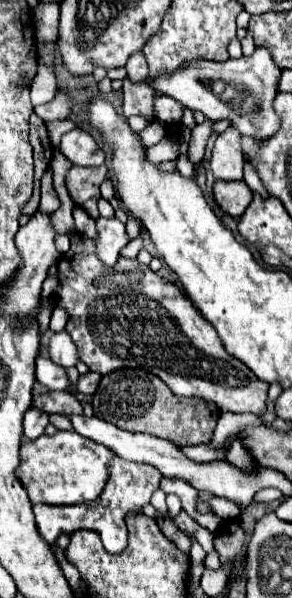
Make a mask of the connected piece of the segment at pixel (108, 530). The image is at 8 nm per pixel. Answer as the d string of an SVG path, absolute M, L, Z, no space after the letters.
M115 456L109 462L109 480L97 500L85 504L73 504L73 506L49 506L49 504L35 506L33 512L35 512L37 528L47 544L53 544L59 534L71 534L75 530L97 530L101 534L105 550L111 554L119 554L127 546L127 530L123 522L125 514L141 512L141 506L147 504L155 488L159 488L159 482L161 482L161 472L157 468Z

